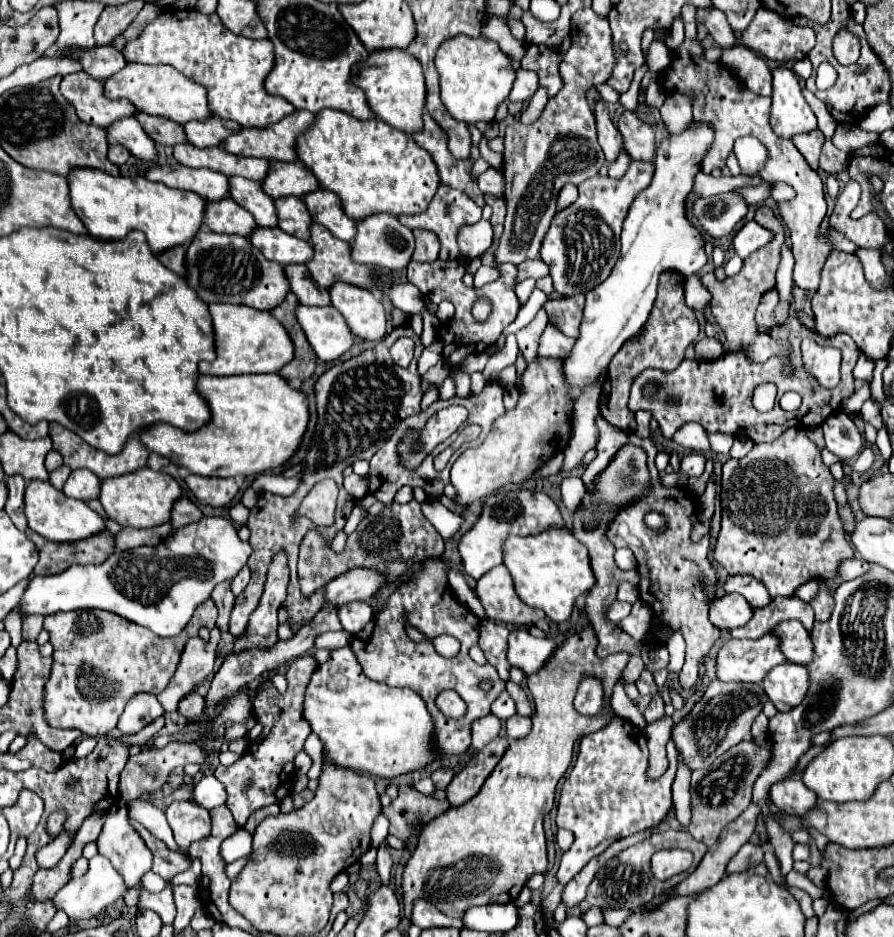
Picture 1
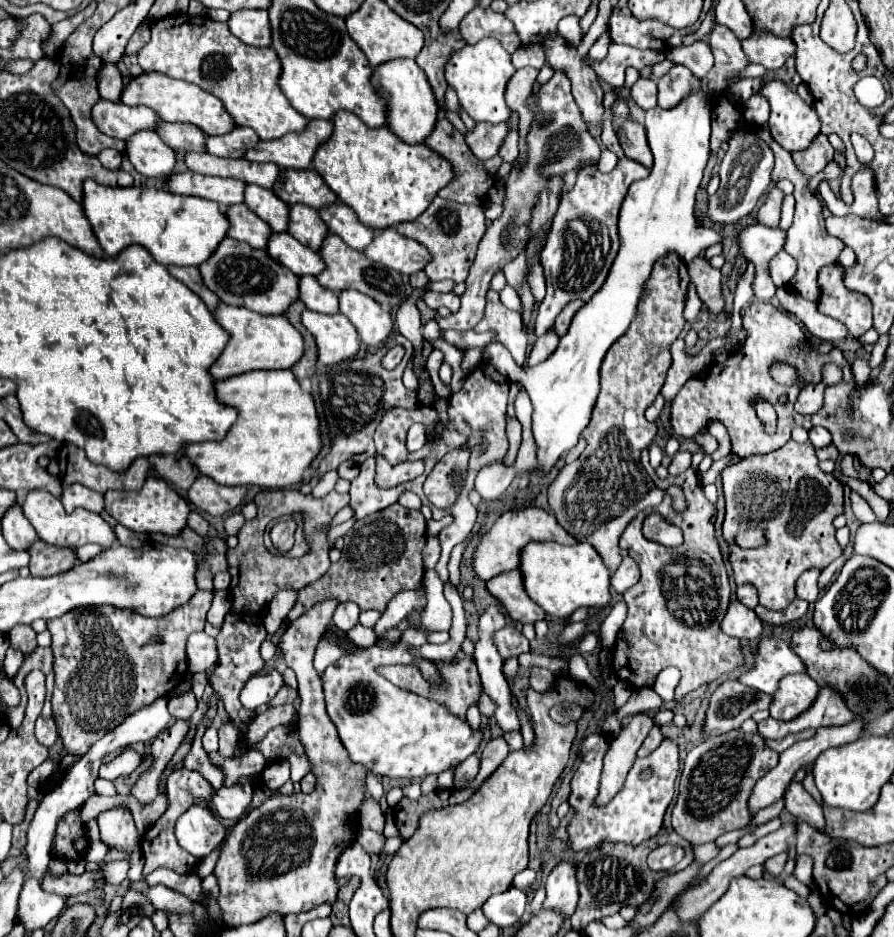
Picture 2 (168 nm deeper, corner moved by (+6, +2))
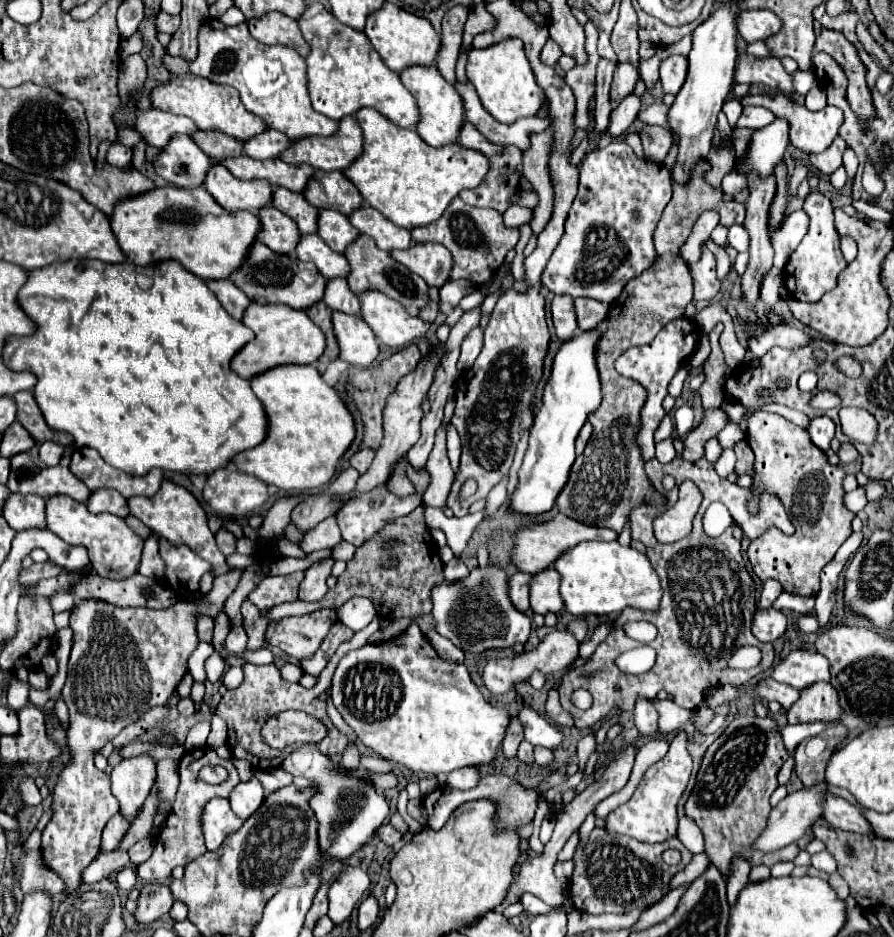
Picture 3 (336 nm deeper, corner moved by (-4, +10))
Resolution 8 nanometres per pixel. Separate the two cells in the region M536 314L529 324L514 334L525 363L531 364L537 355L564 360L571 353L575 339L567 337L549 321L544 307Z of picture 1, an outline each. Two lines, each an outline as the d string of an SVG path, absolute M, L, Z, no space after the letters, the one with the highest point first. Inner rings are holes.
M544 307L538 310L536 314L535 318L533 318L529 324L514 334L514 336L517 337L519 351L523 354L527 365L531 364L538 355L537 347L539 345L539 338L549 321Z
M548 321L539 338L538 355L557 357L562 361L571 353L573 345L575 345L573 337L567 337L558 327L555 327L554 323Z

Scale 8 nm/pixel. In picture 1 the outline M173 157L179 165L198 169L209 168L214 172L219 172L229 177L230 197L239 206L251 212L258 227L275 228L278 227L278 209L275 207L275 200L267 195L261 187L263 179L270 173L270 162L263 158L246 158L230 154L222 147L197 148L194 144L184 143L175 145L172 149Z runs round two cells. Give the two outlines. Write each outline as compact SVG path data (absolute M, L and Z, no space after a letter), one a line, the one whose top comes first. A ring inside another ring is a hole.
M194 144L175 145L173 157L179 165L198 169L209 168L228 177L242 177L254 182L263 182L270 173L270 162L263 158L246 158L230 154L222 147L197 148Z
M229 177L230 197L239 206L251 212L258 227L278 227L278 209L275 200L267 195L261 182L254 182L242 177Z

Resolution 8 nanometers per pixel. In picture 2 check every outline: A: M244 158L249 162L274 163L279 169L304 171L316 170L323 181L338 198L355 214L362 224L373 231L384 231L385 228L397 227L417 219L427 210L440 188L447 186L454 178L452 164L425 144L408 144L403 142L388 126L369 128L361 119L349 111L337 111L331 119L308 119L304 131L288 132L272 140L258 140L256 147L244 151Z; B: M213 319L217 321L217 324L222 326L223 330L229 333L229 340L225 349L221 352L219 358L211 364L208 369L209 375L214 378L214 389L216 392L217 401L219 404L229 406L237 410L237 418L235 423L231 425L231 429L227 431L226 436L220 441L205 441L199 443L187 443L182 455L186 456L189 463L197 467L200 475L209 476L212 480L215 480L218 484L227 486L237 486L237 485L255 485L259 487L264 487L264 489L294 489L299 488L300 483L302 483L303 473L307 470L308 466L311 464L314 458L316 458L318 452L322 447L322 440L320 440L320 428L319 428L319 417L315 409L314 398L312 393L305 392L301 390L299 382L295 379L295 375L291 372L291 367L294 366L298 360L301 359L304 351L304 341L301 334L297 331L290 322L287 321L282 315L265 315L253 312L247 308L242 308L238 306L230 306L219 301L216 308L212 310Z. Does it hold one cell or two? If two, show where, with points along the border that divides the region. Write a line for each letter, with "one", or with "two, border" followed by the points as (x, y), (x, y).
A: two, border (331, 119), (331, 136), (316, 148), (311, 158), (312, 168)
B: two, border (290, 368), (253, 369), (214, 381)

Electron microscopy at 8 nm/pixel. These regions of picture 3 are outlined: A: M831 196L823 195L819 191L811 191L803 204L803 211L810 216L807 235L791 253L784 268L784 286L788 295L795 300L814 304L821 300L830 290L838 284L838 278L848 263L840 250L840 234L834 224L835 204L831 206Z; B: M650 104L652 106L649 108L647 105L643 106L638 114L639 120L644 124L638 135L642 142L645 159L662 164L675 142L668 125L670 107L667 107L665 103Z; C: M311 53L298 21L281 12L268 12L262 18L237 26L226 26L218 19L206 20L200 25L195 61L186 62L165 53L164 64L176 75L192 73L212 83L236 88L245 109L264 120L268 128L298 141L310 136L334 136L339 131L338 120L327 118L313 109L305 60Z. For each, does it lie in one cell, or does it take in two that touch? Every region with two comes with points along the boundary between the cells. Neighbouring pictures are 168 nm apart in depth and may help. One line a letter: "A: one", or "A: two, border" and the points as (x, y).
A: one
B: two, border (644, 125), (656, 124), (670, 130)
C: two, border (246, 22), (248, 31), (263, 43), (290, 46), (304, 57)

